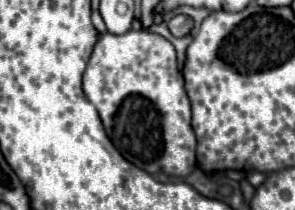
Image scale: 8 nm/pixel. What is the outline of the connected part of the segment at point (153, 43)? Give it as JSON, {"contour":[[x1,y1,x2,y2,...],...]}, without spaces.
{"contour":[[130,30,126,34,102,34,88,60,82,88,96,106,108,138,118,152,148,174,166,172,168,176,188,176,196,168,196,138,190,128,190,102,184,90,184,78,176,66,176,50,162,36,148,30]]}

